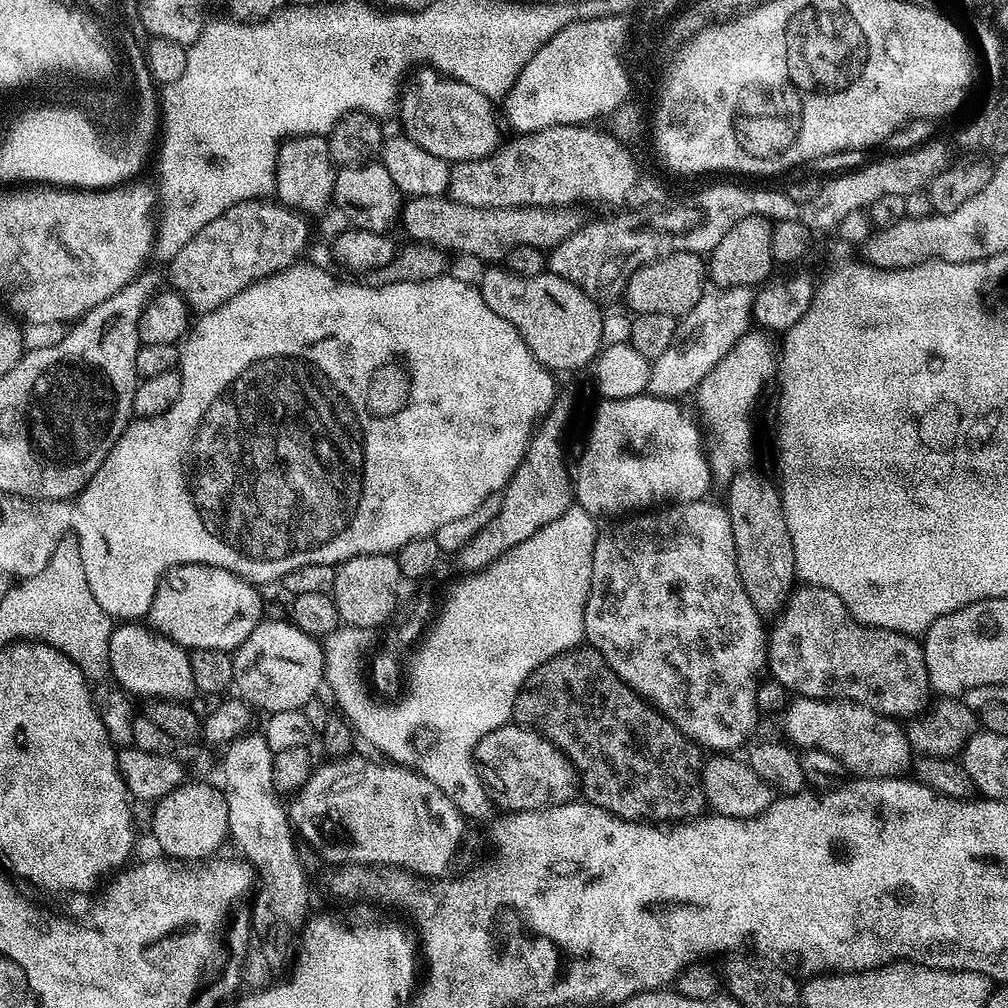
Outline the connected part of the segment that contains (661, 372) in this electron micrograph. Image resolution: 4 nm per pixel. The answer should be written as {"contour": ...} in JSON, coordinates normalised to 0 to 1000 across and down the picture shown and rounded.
{"contour":[[[728,288],[714,291],[700,290],[693,300],[680,313],[676,314],[673,327],[683,337],[678,337],[661,347],[657,354],[649,357],[644,364],[642,388],[659,396],[676,396],[675,393],[688,390],[698,377],[700,371],[723,350],[724,346],[735,336],[744,321],[744,298],[741,293]]]}

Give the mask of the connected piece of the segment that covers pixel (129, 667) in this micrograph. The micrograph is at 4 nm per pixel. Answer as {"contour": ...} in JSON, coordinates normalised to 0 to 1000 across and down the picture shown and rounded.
{"contour":[[[123,617],[112,622],[109,633],[109,671],[124,687],[134,688],[139,692],[154,692],[156,694],[189,695],[194,682],[192,669],[188,669],[188,644],[174,639],[168,631],[160,631],[158,627],[139,617]]]}

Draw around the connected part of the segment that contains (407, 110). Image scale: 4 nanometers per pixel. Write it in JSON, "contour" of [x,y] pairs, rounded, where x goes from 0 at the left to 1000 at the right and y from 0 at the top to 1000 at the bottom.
{"contour":[[[413,65],[404,72],[395,95],[398,128],[419,149],[435,157],[445,161],[473,159],[487,155],[498,139],[488,121],[488,103],[485,96],[462,81],[438,77],[428,65]]]}

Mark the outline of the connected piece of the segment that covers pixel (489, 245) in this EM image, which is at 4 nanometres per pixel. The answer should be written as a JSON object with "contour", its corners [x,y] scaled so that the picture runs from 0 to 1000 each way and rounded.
{"contour":[[[439,193],[410,194],[402,197],[395,218],[398,223],[401,221],[401,230],[405,233],[406,239],[425,242],[441,252],[457,250],[468,258],[500,260],[503,259],[506,248],[512,247],[513,244],[530,244],[541,248],[553,246],[563,235],[565,229],[565,223],[556,214],[559,213],[555,209],[544,206],[471,206]]]}

